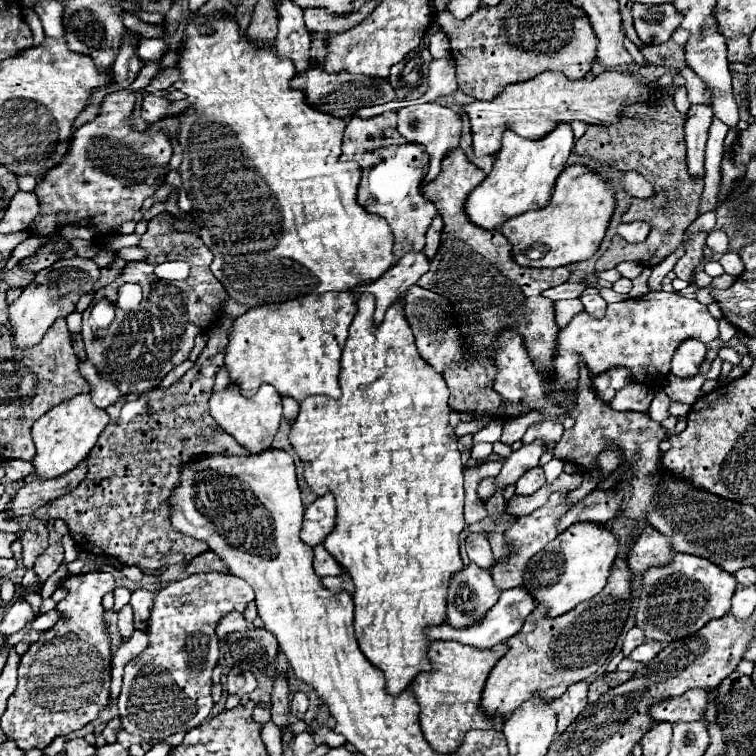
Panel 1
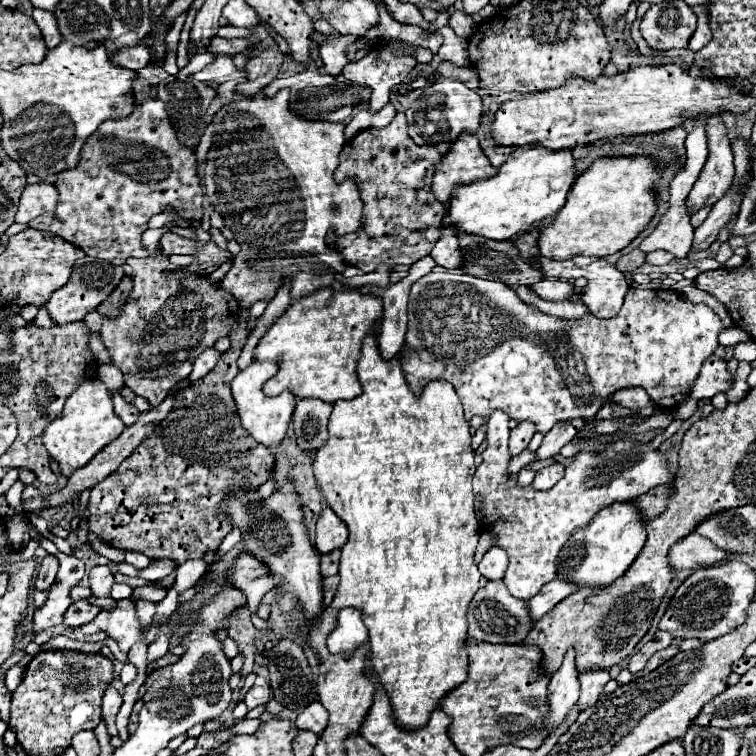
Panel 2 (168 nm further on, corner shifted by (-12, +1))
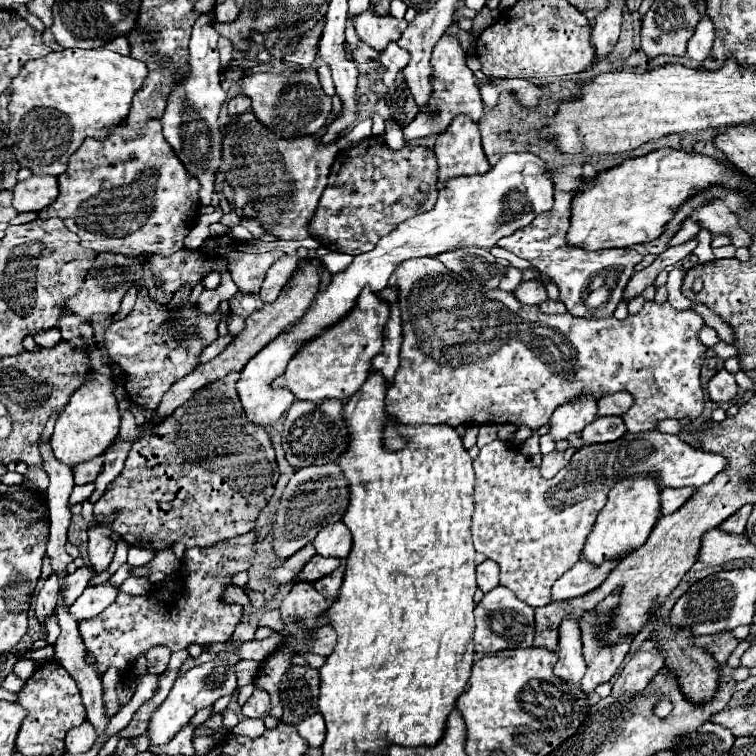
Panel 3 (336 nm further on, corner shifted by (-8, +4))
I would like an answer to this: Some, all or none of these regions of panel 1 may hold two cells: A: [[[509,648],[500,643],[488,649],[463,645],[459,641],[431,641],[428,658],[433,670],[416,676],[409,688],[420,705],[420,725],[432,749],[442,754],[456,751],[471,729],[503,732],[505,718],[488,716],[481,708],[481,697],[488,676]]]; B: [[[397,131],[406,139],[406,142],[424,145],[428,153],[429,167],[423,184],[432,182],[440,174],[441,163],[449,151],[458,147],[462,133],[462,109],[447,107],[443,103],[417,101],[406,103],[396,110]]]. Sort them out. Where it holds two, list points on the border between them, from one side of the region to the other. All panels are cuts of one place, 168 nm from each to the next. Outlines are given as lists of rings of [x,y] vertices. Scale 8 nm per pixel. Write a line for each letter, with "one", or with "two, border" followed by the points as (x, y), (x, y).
A: one
B: one

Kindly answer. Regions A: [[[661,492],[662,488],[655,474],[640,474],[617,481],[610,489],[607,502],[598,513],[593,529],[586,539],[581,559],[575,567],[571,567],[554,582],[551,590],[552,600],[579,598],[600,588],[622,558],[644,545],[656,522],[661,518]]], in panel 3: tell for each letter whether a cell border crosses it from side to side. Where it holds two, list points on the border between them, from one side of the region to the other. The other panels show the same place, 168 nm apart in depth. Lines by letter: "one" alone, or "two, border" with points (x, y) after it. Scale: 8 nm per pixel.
A: two, border (623, 557), (617, 555), (604, 559), (599, 563), (581, 558)

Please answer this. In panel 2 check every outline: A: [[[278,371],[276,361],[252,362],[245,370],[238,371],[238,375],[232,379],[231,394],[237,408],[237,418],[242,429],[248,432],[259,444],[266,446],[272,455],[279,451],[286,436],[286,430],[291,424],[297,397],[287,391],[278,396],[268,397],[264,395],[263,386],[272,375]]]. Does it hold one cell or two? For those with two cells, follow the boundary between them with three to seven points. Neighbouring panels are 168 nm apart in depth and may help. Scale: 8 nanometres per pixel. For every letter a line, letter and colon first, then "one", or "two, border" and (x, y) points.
A: one

